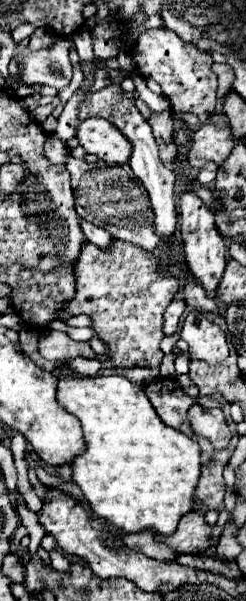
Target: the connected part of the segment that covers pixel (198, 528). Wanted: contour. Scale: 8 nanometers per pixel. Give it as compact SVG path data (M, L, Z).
M189 512L185 518L181 518L177 532L173 538L161 538L159 534L153 534L159 540L163 540L167 546L171 546L177 552L185 554L199 554L213 546L213 534L209 524L205 522L205 516L201 512Z

